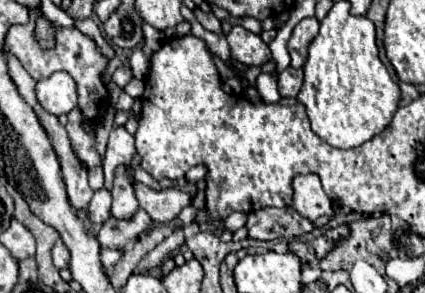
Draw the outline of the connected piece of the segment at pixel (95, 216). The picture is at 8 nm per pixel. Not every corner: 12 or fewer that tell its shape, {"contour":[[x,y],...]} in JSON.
{"contour":[[101,188],[93,194],[87,214],[93,224],[111,216],[111,192]]}

